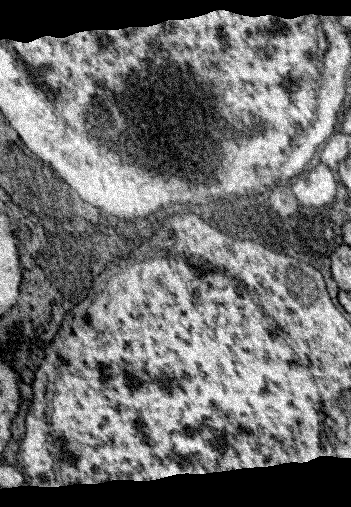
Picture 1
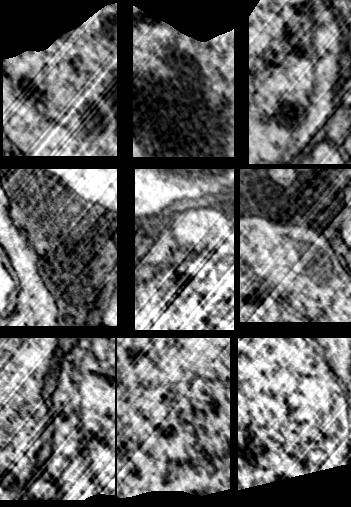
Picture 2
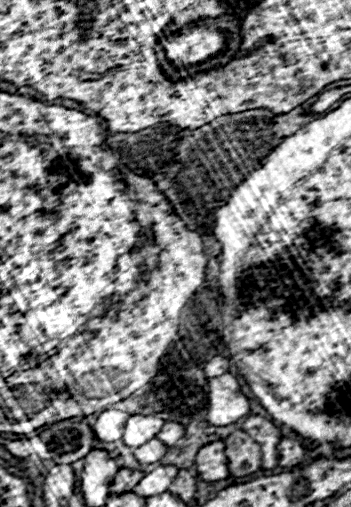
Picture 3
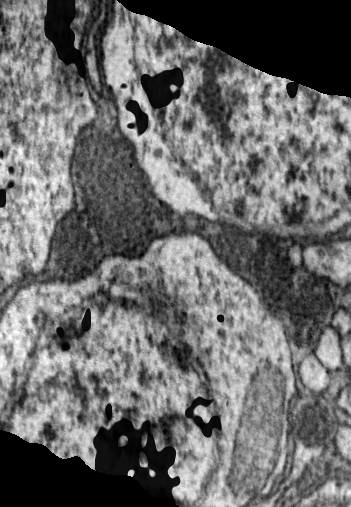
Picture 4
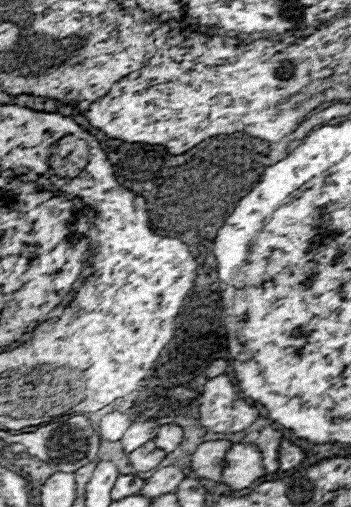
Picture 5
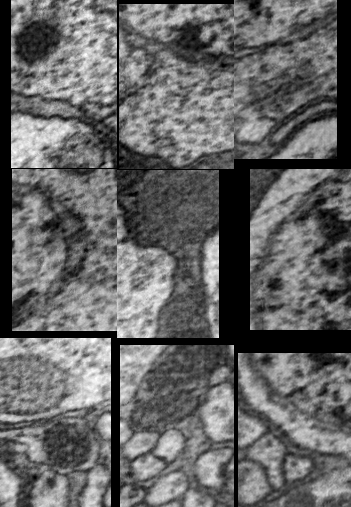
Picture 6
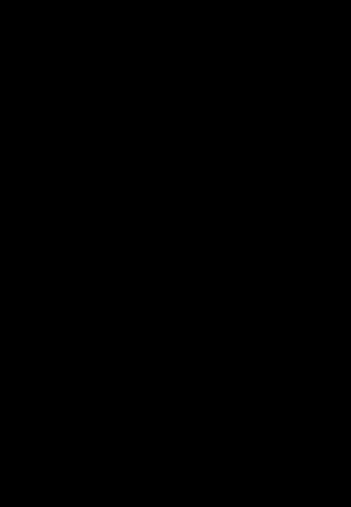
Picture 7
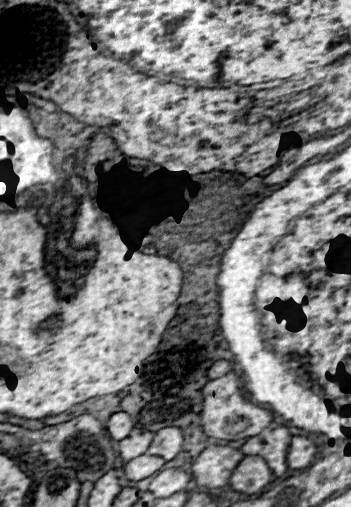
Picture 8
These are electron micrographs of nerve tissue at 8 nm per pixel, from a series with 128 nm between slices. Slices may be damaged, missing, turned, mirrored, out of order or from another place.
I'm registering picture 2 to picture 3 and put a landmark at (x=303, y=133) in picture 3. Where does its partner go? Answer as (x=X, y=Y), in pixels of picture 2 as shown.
(x=31, y=144)

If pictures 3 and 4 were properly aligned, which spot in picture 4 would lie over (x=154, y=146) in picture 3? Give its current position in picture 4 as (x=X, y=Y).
(x=67, y=236)

